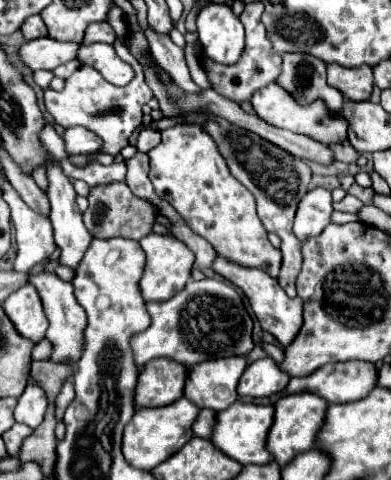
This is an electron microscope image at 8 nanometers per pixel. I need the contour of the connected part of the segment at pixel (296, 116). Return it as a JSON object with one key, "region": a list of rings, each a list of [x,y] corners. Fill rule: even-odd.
{"region":[[[276,82],[258,90],[250,102],[252,102],[256,116],[260,116],[264,122],[268,122],[276,128],[284,128],[284,130],[290,130],[296,134],[306,134],[306,136],[312,136],[314,140],[324,140],[326,144],[336,144],[336,142],[346,138],[346,126],[348,124],[344,124],[340,114],[338,116],[326,116],[326,108],[320,102],[300,108],[296,104],[296,100],[292,100],[292,96],[288,96],[288,92],[284,92],[284,88],[280,88]]]}

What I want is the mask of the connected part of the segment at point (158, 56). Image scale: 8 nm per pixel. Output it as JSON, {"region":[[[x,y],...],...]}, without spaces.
{"region":[[[146,30],[148,42],[152,44],[152,56],[158,62],[158,66],[172,78],[172,82],[184,92],[184,94],[198,94],[202,88],[198,88],[188,72],[184,50],[178,48],[172,40],[156,40],[152,32]]]}

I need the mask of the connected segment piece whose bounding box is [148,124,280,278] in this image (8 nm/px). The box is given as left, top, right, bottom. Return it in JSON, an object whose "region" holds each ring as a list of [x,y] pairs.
{"region":[[[176,124],[162,132],[162,142],[148,152],[150,180],[188,226],[204,236],[216,250],[230,262],[240,266],[260,268],[272,278],[280,272],[280,250],[268,242],[268,232],[262,226],[252,194],[228,172],[224,158],[216,152],[216,144],[196,128],[196,124]]]}

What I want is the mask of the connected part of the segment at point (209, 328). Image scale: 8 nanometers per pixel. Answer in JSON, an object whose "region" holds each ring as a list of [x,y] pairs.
{"region":[[[190,280],[182,292],[164,302],[148,302],[152,324],[140,336],[132,338],[132,350],[138,368],[154,358],[172,358],[182,364],[198,364],[212,358],[246,356],[252,352],[254,322],[246,312],[236,288],[224,280]]]}

